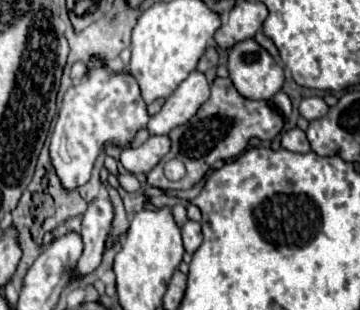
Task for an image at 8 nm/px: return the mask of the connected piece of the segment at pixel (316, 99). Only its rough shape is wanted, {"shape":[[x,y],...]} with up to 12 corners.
{"shape":[[321,96],[303,98],[299,112],[307,120],[327,114],[329,106]]}

